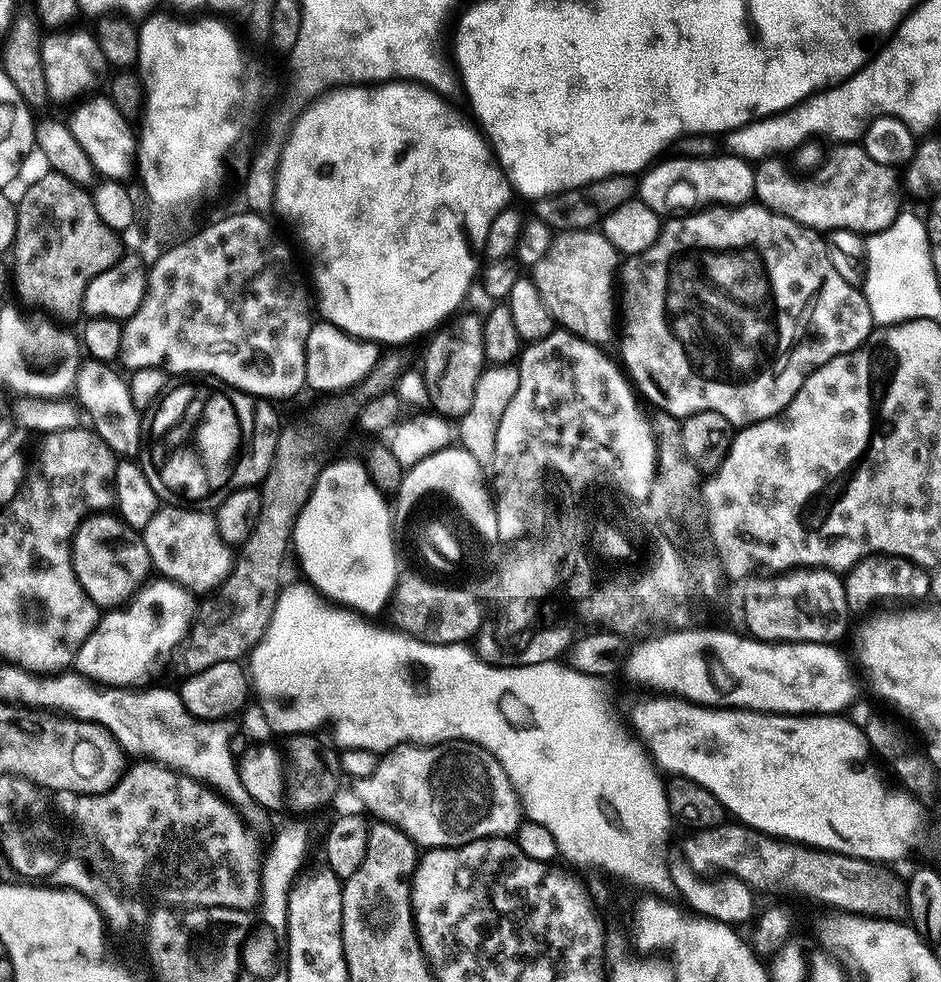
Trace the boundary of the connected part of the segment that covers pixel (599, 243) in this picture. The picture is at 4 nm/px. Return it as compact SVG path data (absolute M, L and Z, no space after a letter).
M563 229L553 235L543 257L532 266L530 278L538 286L553 319L565 331L600 346L612 336L612 284L614 288L619 264L619 252L601 231Z

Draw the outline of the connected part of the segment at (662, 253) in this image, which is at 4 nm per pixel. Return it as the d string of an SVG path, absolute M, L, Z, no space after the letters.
M756 202L743 206L708 206L691 214L673 216L676 216L673 220L663 221L660 237L645 252L627 257L618 272L619 287L624 287L624 337L620 340L619 359L622 364L624 359L623 367L637 385L648 384L651 380L656 383L657 390L668 403L670 415L683 418L696 412L713 412L722 414L722 418L726 418L726 422L733 426L747 426L771 420L783 413L784 407L791 402L794 394L802 390L802 382L806 382L806 378L810 378L814 370L862 346L873 332L874 321L863 291L850 285L835 270L828 253L828 245L817 229L794 222Z

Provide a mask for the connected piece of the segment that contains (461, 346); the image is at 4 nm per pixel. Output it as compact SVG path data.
M459 316L445 323L429 339L433 340L424 352L424 368L422 367L431 411L449 418L462 417L466 410L470 410L470 402L474 402L474 382L478 382L480 373L486 367L482 346L484 325L481 317Z

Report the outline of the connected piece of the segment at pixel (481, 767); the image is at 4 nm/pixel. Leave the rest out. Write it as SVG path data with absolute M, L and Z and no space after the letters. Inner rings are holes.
M449 740L447 744L430 744L427 746L400 744L397 748L391 748L390 751L380 756L380 761L374 770L374 774L357 779L354 785L356 785L356 796L360 799L361 806L365 808L365 810L363 809L365 813L373 812L376 815L375 819L377 821L393 824L395 828L400 828L417 846L424 850L455 847L458 844L464 844L465 841L473 839L473 837L512 834L512 831L519 826L520 820L522 821L520 800L516 796L516 791L512 788L512 783L508 781L506 770L502 770L502 766L487 750L482 746L472 743L470 740Z

